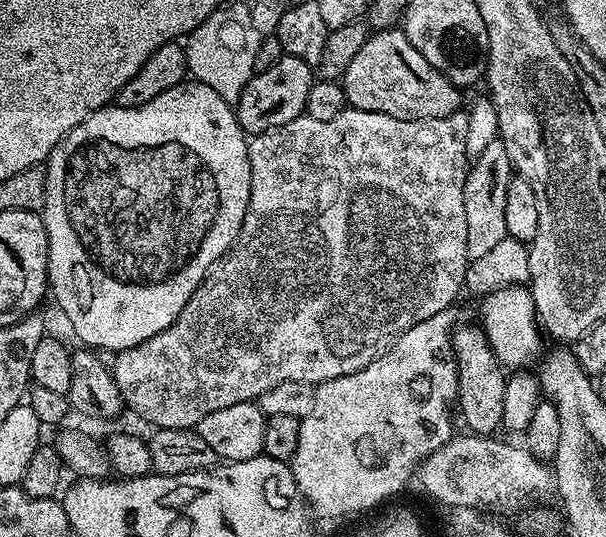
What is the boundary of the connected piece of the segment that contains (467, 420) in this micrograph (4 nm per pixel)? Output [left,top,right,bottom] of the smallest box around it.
[451,325,509,436]

